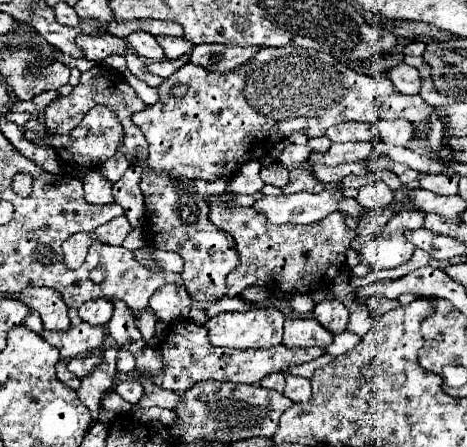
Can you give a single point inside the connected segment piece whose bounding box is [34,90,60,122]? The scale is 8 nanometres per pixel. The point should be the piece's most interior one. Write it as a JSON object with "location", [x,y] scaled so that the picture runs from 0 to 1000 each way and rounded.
{"location":[92,224]}

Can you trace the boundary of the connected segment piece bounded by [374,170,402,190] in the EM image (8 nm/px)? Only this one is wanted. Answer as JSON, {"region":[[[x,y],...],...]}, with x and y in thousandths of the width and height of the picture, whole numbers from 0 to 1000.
{"region":[[[818,380],[818,385],[801,385],[801,403],[822,403],[839,425],[852,425],[857,416],[861,416],[861,407],[857,407],[857,398],[844,389],[844,385],[835,385],[835,380]]]}

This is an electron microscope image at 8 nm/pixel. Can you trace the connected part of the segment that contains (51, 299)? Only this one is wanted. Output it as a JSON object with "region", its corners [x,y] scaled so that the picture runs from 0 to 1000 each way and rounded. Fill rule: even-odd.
{"region":[[[51,644],[43,676],[69,694],[81,694],[99,738],[146,738],[146,685],[111,644]]]}

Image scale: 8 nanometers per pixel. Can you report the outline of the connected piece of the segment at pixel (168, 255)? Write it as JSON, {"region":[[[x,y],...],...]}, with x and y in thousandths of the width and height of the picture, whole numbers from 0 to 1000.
{"region":[[[308,550],[313,559],[321,559],[347,591],[355,604],[368,604],[368,609],[390,609],[394,600],[394,582],[377,568],[377,564],[347,564],[347,559],[334,559],[334,555],[321,555],[321,550]]]}

